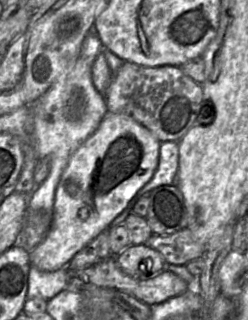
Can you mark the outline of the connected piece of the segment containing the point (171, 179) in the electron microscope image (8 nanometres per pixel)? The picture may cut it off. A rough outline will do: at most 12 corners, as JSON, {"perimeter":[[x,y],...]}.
{"perimeter":[[161,142],[153,177],[110,224],[124,223],[137,201],[160,186],[176,185],[179,142]]}

